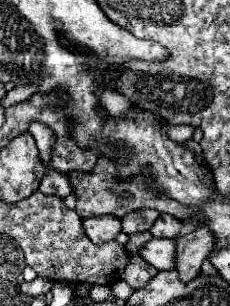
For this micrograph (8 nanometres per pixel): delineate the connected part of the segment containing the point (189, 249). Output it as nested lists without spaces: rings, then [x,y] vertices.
[[[206,227],[194,229],[176,243],[176,271],[184,283],[200,275],[200,267],[214,247],[214,237]]]

